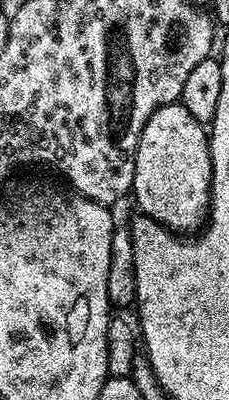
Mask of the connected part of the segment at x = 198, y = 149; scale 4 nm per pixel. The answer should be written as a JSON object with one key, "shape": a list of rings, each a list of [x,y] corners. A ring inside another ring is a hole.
{"shape":[[[180,102],[160,106],[142,127],[134,151],[134,187],[132,197],[138,203],[137,211],[151,216],[167,230],[194,228],[205,221],[212,204],[212,173],[210,171],[210,141],[207,129]]]}

